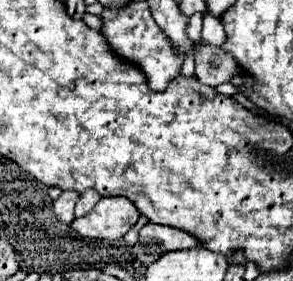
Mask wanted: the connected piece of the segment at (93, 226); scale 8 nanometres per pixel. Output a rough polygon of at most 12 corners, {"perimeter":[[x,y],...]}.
{"perimeter":[[101,198],[71,228],[119,240],[139,220],[127,198]]}

